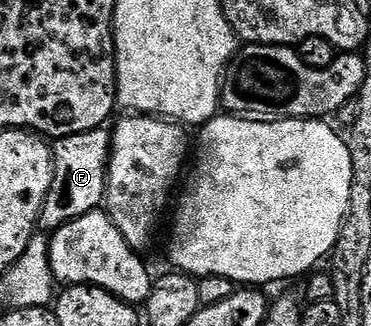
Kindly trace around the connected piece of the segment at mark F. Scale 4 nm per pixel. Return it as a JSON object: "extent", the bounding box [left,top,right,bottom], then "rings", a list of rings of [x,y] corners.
{"extent":[41,127,112,230],"rings":[[[104,127],[85,131],[81,135],[61,137],[54,142],[55,174],[41,218],[44,230],[60,229],[81,215],[96,212],[104,204],[107,195],[107,165],[111,161],[111,135],[112,130]]]}

